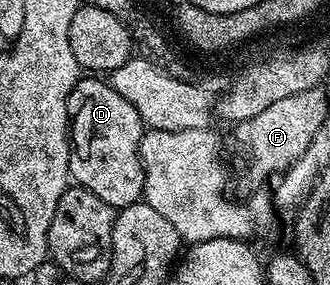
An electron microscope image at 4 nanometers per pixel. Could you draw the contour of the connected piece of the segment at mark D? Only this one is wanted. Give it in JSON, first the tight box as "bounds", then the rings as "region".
{"bounds":[68,75,144,211],"region":[[[94,75],[83,76],[68,99],[70,112],[70,176],[75,186],[92,191],[99,199],[104,199],[115,211],[126,209],[129,205],[139,204],[143,200],[144,167],[138,154],[144,126],[136,107],[114,90],[114,86]]]}

